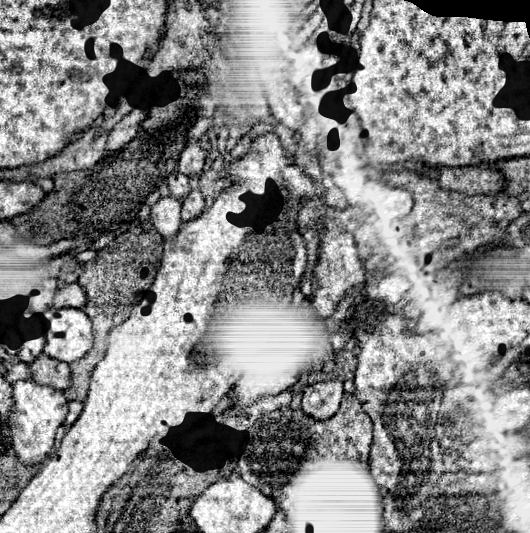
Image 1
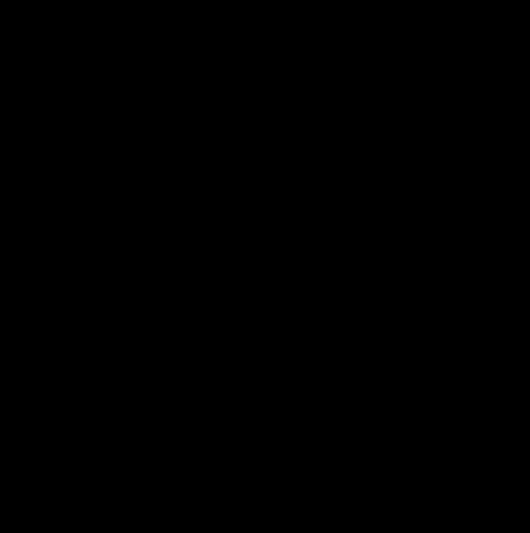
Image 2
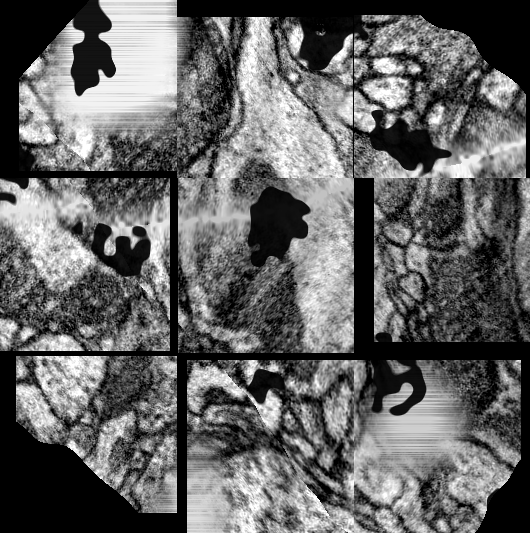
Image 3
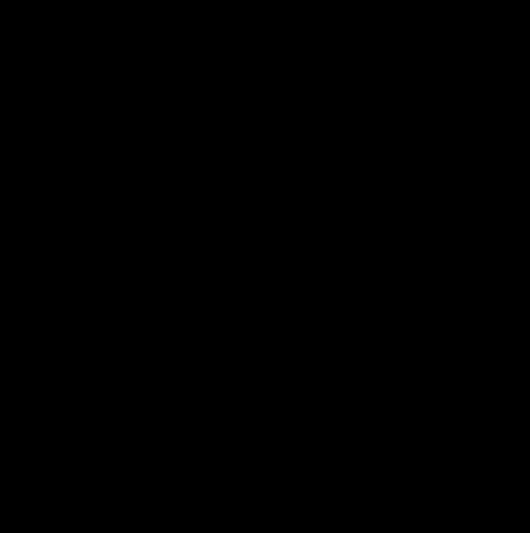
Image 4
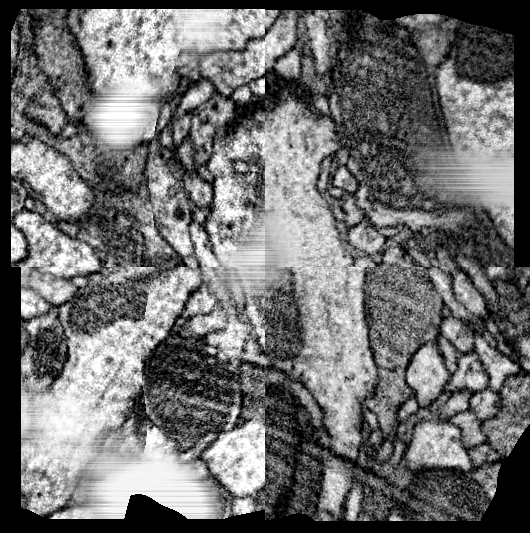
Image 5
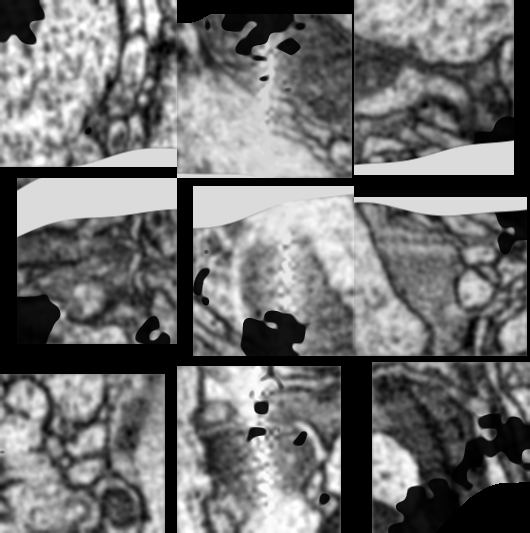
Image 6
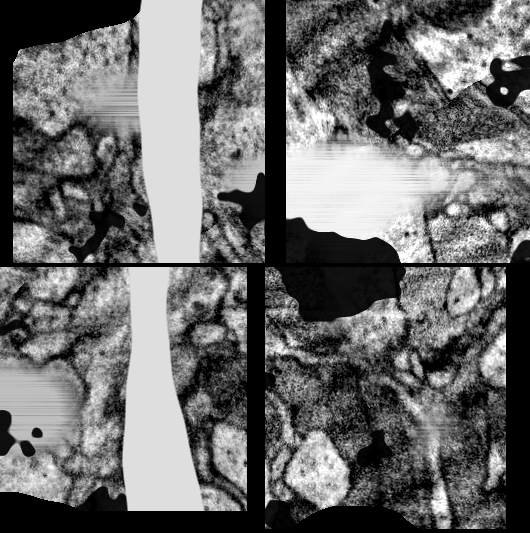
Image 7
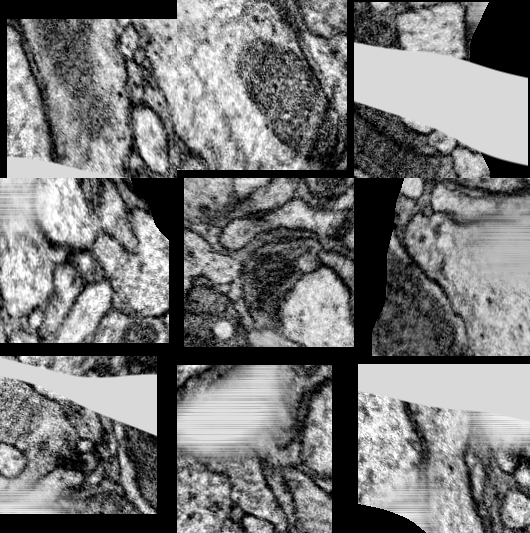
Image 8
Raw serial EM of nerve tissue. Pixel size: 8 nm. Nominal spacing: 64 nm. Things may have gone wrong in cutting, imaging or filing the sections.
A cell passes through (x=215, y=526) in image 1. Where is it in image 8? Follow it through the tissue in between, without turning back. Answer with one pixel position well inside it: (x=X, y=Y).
(x=433, y=37)

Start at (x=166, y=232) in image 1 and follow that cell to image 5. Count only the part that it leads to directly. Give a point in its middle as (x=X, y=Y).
(x=363, y=237)

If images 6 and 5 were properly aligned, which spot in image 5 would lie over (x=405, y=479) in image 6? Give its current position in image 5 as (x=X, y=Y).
(x=260, y=466)

